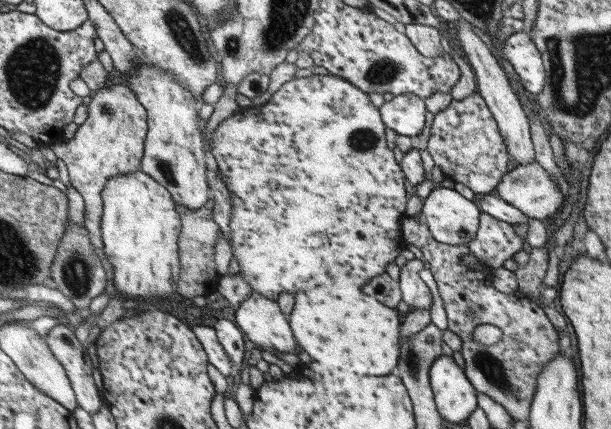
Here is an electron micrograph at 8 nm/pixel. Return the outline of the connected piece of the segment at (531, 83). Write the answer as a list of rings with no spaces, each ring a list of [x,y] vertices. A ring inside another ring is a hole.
[[[526,32],[513,33],[504,40],[504,44],[502,54],[514,66],[514,70],[526,91],[536,95],[543,93],[547,82],[546,68],[539,47],[536,46],[531,35]]]

